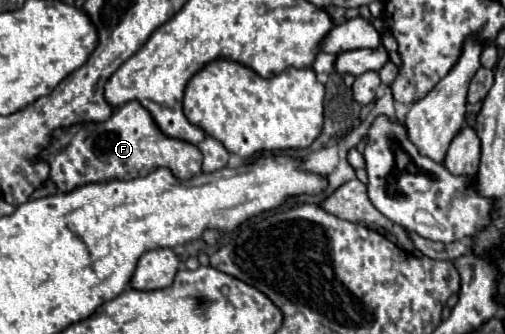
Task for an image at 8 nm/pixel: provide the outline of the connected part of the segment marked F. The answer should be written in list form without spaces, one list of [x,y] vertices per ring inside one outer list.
[[[136,100],[126,102],[104,122],[78,122],[54,130],[50,144],[34,160],[48,162],[50,178],[62,192],[72,192],[76,186],[90,182],[138,178],[158,166],[170,168],[176,178],[192,178],[202,172],[202,152],[190,142],[166,136],[150,112]]]

